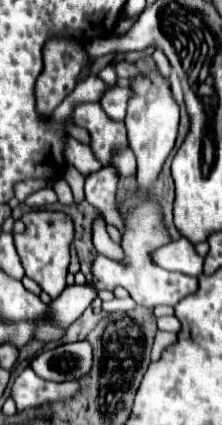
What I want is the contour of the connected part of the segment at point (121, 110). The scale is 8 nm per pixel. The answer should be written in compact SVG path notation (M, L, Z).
M112 87L104 93L100 105L102 109L108 113L110 119L114 121L124 121L126 117L126 109L128 109L128 99L132 97L132 89L124 89L124 87Z

